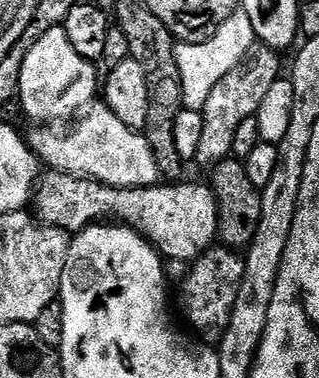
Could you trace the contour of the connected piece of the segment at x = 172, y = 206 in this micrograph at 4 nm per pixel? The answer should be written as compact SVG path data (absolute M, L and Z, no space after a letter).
M50 172L47 175L37 183L32 199L37 217L47 226L77 232L103 220L113 220L147 238L163 259L175 258L189 264L205 250L211 249L218 238L216 196L205 181L183 180L177 184L156 186L109 186L91 178L78 178L74 174Z

